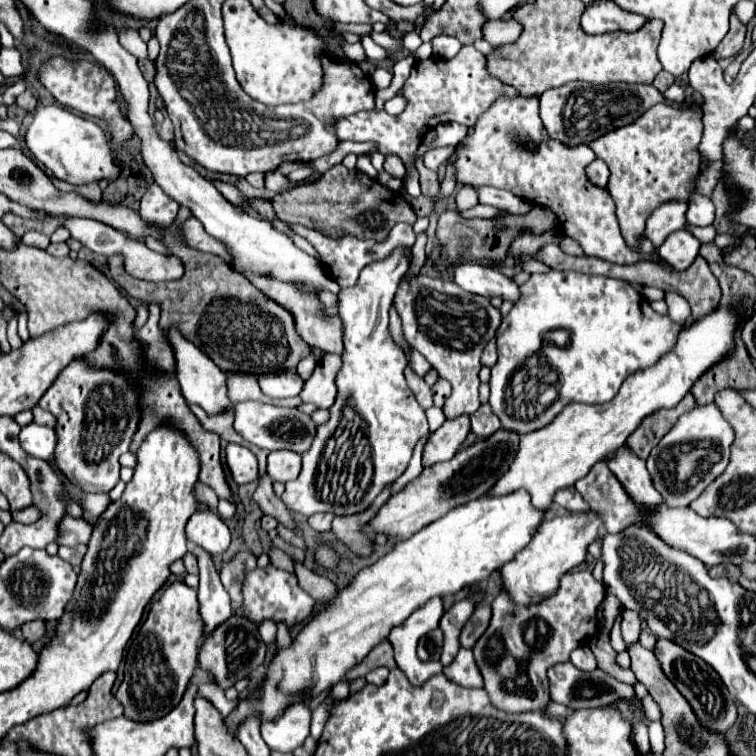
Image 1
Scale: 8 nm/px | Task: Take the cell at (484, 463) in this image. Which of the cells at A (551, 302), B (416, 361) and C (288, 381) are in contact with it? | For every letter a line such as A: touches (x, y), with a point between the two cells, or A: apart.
A: touches (511, 430)
B: apart
C: apart

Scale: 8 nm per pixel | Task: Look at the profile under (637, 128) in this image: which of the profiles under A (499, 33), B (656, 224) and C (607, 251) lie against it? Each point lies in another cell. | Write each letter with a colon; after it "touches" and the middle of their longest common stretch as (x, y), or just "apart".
A: apart
B: touches (657, 207)
C: touches (619, 223)

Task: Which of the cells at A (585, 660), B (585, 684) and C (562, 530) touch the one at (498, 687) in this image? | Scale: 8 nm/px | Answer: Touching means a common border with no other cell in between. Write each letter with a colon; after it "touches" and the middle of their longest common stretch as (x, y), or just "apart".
A: touches (573, 650)
B: touches (547, 677)
C: touches (540, 600)

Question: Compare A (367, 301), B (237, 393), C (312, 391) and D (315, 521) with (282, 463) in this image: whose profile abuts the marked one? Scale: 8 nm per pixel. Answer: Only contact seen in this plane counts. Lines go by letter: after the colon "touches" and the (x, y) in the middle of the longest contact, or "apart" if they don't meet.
A: touches (299, 473)
B: apart
C: apart
D: apart

